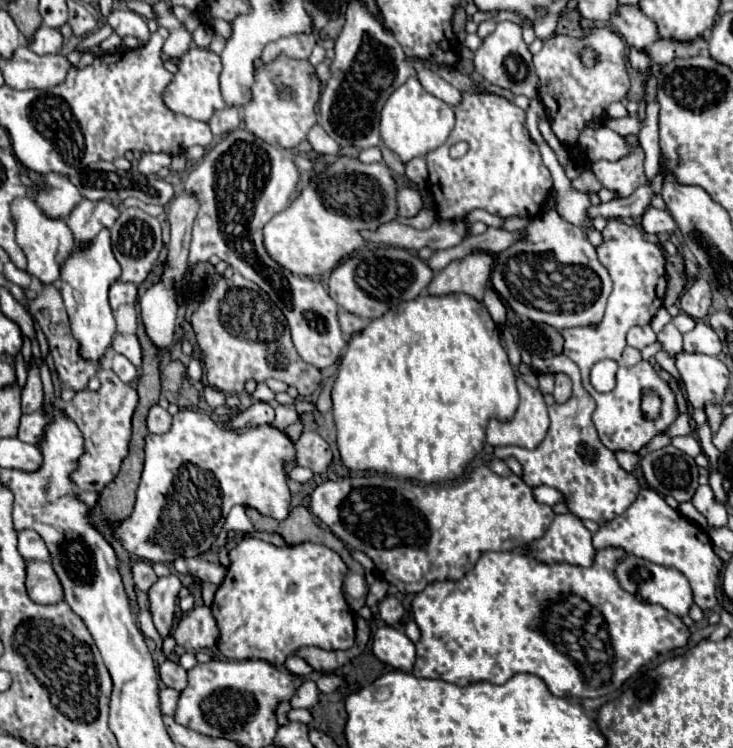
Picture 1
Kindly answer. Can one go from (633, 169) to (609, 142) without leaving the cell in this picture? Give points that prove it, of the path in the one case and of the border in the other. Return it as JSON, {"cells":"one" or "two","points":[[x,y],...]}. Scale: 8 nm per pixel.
{"cells":"two","points":[[592,163],[604,159],[615,161],[618,160],[620,157],[625,156],[625,154],[628,154],[628,144],[625,140],[625,137]]}

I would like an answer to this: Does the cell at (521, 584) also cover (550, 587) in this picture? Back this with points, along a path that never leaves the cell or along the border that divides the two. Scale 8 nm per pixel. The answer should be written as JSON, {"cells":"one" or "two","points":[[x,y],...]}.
{"cells":"one","points":[[524,573]]}

